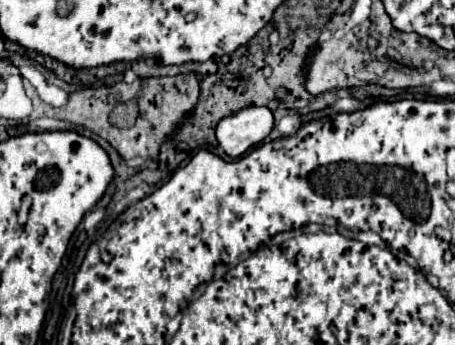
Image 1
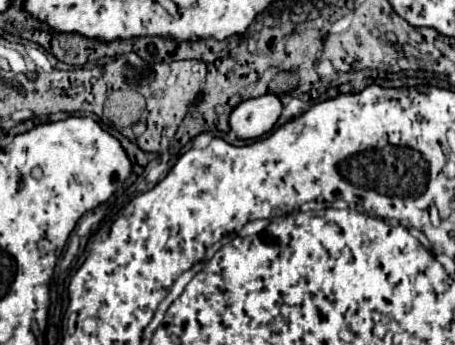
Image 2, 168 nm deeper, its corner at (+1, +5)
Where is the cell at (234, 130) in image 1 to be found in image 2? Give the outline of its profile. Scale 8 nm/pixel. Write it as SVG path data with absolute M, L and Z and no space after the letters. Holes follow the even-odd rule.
M263 94L259 98L243 100L231 112L231 130L241 138L259 138L275 126L277 118L281 116L283 104L277 94Z

